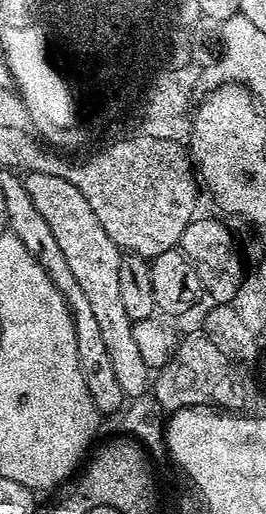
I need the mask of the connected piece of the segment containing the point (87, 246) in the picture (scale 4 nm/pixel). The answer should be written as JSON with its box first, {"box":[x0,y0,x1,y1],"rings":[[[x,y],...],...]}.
{"box":[22,172,150,399],"rings":[[[42,172],[27,173],[22,180],[26,191],[30,192],[34,207],[53,232],[54,239],[57,240],[58,247],[61,248],[62,255],[74,274],[74,279],[85,292],[86,300],[89,301],[98,322],[106,352],[110,355],[114,376],[118,378],[125,398],[133,399],[147,394],[150,389],[150,367],[146,359],[142,359],[138,339],[134,339],[132,330],[134,322],[126,315],[119,295],[122,251],[103,230],[102,223],[91,210],[86,197],[69,180],[62,179],[61,176],[45,175]]]}

